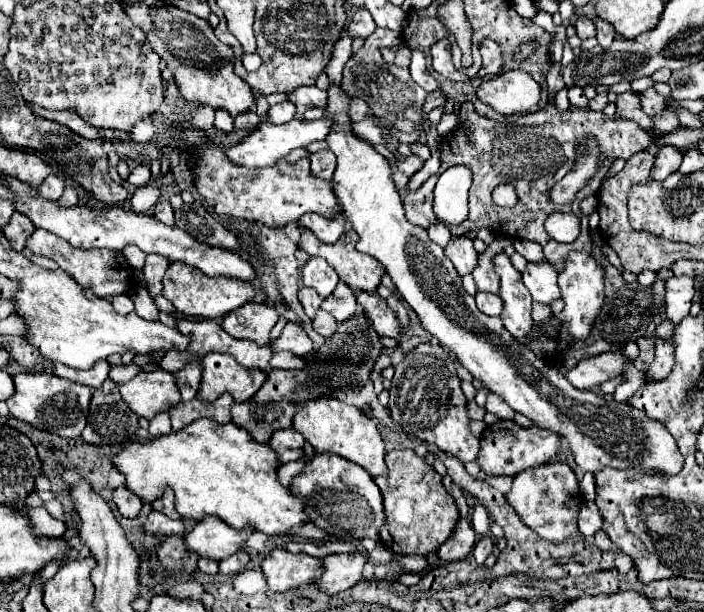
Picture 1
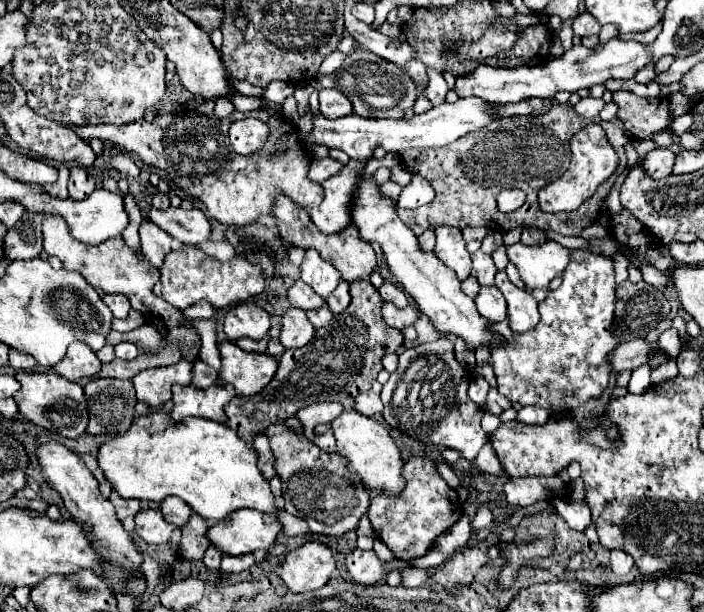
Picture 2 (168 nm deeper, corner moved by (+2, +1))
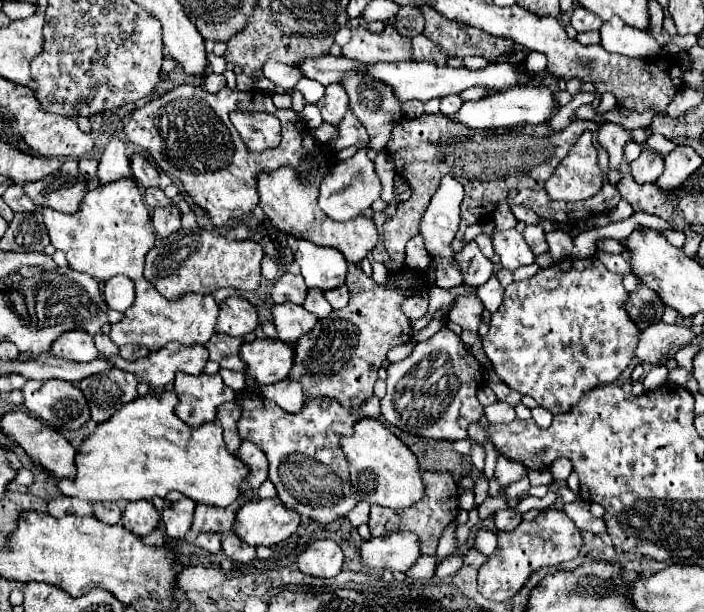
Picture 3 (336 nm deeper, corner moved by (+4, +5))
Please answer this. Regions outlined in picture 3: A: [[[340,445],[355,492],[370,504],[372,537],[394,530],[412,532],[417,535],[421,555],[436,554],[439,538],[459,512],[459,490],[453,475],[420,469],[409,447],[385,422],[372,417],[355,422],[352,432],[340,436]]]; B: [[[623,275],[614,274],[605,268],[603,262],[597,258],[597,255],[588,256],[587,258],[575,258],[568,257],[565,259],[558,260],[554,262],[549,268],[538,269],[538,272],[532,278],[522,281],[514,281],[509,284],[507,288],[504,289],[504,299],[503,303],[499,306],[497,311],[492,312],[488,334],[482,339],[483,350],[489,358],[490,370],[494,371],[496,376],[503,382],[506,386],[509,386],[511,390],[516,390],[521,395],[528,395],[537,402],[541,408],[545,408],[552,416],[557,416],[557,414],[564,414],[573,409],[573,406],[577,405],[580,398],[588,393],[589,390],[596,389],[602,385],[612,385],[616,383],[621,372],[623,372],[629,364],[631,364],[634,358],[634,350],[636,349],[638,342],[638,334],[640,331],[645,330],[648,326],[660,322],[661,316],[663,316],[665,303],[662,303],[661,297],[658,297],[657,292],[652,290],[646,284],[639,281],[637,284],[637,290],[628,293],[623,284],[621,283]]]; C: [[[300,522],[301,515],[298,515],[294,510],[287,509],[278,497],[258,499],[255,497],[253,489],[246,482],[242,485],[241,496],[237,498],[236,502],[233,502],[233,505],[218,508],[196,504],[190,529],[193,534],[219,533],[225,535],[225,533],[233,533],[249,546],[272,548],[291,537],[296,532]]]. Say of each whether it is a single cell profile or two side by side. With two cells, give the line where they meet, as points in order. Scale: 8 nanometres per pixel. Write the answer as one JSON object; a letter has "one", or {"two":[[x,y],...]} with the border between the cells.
{"A":{"two":[[420,469],[423,496],[413,505],[403,509],[390,509],[377,503],[370,504]]},"B":{"two":[[628,293],[624,303],[625,311],[630,320],[640,330]]},"C":{"two":[[255,497],[248,499],[234,513],[230,532]]}}

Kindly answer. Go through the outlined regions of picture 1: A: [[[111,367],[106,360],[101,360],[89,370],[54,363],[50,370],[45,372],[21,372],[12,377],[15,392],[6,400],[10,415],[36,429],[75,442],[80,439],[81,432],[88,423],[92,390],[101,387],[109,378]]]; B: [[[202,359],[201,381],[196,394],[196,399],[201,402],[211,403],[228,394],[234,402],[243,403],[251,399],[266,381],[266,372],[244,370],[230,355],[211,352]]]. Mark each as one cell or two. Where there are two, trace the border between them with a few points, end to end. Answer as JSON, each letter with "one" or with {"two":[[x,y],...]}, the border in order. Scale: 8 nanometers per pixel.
{"A":{"two":[[49,370],[62,378],[68,378],[74,382],[85,384],[92,389]]},"B":"one"}

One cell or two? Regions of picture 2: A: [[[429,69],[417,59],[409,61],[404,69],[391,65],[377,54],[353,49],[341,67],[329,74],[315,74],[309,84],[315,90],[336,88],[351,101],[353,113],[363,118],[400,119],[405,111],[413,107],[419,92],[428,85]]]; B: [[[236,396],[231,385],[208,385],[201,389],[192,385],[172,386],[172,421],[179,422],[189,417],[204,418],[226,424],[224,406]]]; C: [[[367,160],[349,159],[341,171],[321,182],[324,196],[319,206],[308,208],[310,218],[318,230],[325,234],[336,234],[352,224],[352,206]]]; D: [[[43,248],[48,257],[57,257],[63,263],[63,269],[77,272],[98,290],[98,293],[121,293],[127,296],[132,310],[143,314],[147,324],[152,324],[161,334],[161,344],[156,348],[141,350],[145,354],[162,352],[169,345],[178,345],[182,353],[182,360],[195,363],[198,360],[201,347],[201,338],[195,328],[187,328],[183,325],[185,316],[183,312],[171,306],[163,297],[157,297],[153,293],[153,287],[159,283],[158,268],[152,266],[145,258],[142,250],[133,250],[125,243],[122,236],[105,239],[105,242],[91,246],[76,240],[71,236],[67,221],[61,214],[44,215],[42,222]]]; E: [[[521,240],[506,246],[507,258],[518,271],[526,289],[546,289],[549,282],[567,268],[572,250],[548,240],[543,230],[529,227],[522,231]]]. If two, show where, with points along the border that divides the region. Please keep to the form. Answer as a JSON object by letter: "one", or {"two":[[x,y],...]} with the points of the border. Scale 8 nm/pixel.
{"A":{"two":[[405,68],[404,71],[415,83],[419,91]]},"B":"one","C":"one","D":"one","E":{"two":[[547,241],[540,245],[528,245],[520,242]]}}

